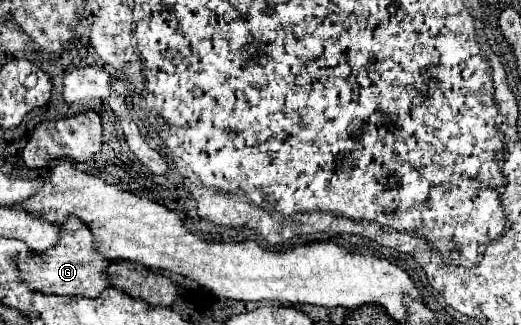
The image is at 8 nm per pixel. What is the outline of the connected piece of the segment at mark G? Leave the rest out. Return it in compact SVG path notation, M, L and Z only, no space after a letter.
M68 217L68 221L62 225L62 239L56 243L56 247L42 253L46 259L42 265L36 265L32 259L20 265L20 277L30 285L30 289L40 293L58 293L58 295L84 295L84 297L98 297L108 283L108 265L110 261L106 257L100 257L100 251L94 245L92 231L78 219Z

